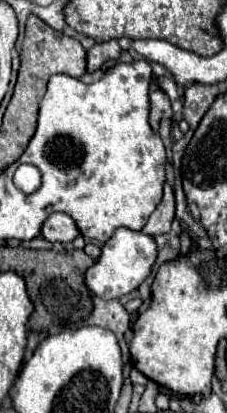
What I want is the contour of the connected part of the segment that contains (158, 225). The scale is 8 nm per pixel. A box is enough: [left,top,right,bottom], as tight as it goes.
[143,183,175,235]

